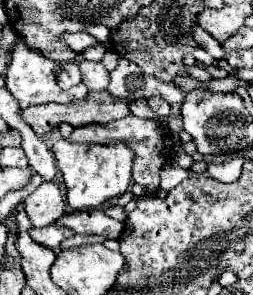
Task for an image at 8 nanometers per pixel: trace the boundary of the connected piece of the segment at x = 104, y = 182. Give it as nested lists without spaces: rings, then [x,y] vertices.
[[[56,141],[52,147],[56,163],[64,175],[64,183],[68,189],[68,205],[76,211],[98,207],[104,201],[118,197],[128,191],[132,179],[132,161],[134,151],[128,143],[116,145],[86,145],[86,143],[72,143],[72,141]]]

